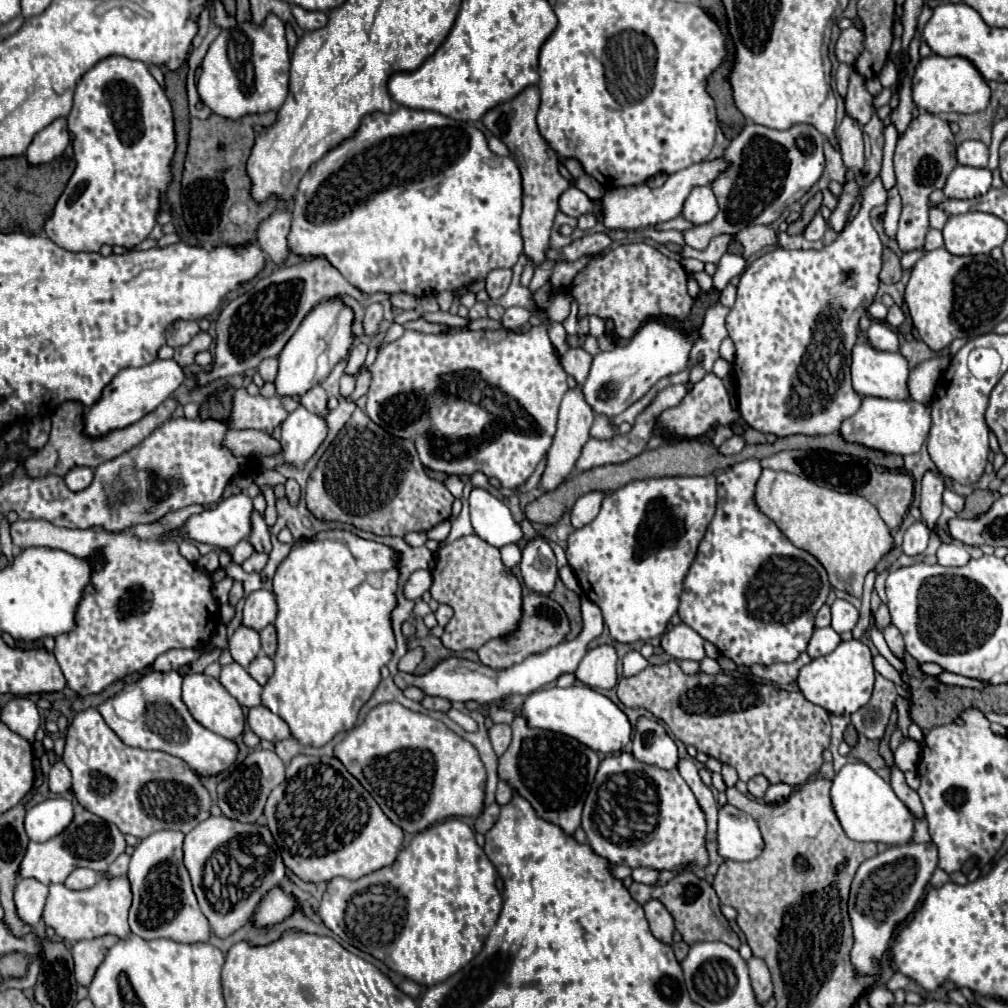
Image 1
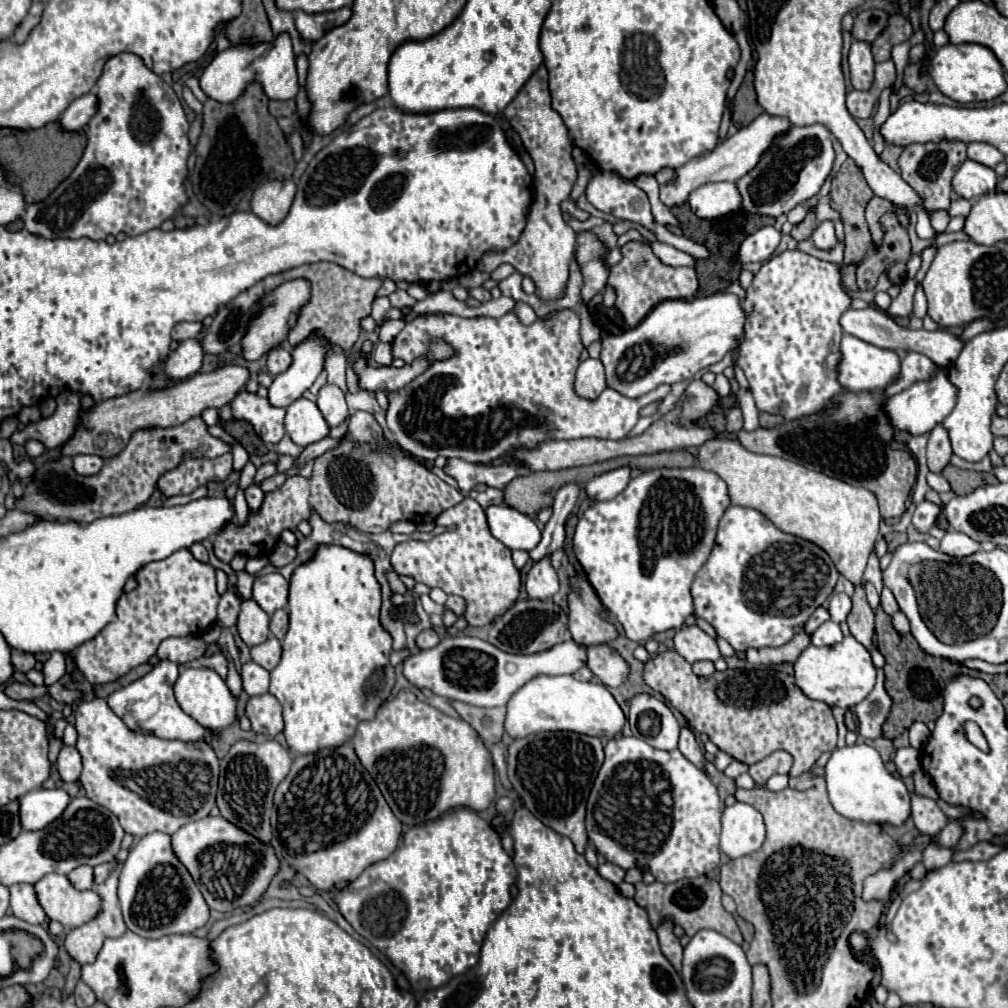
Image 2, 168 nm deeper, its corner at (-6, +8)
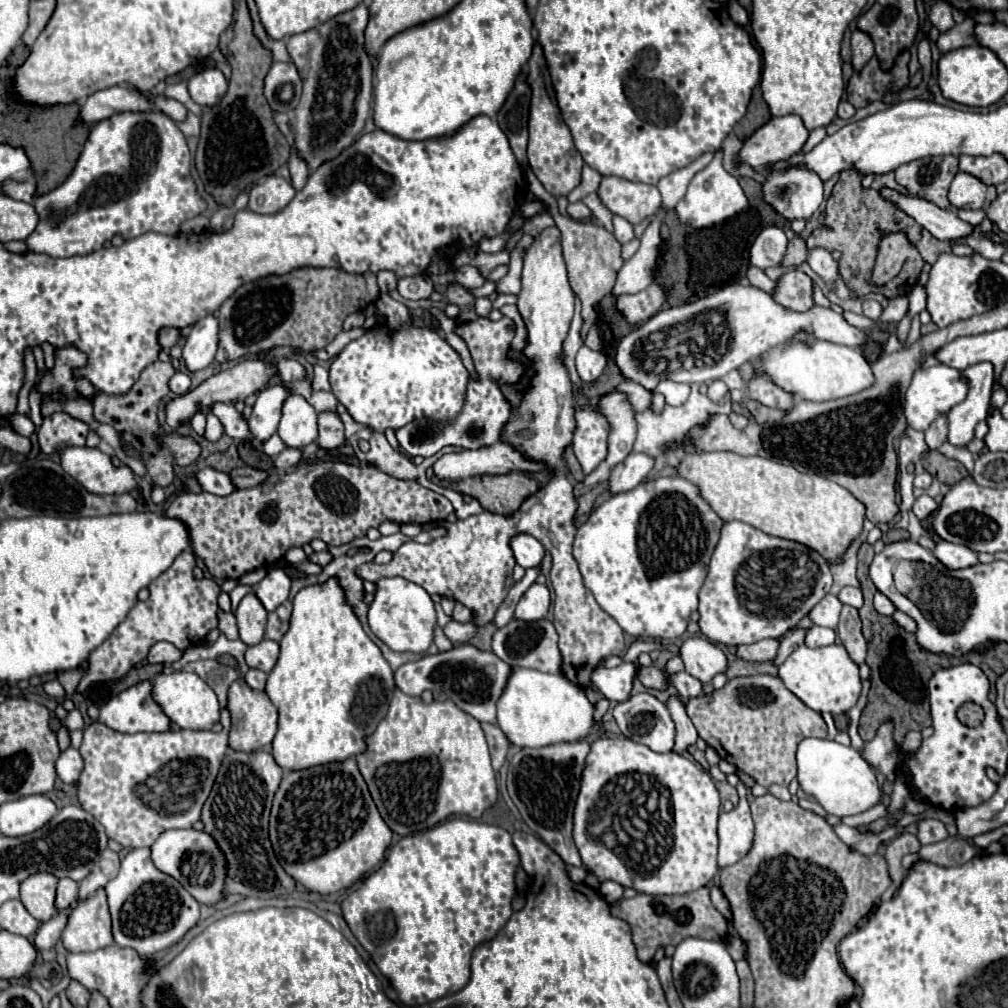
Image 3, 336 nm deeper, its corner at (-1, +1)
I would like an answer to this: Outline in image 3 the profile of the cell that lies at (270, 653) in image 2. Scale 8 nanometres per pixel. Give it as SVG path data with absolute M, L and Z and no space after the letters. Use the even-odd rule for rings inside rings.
M263 638L259 644L249 646L245 652L245 660L249 668L257 668L263 672L271 672L277 658L279 658L279 644L269 638Z

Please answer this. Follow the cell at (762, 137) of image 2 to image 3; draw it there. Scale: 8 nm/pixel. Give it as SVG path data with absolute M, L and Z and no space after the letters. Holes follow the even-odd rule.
M797 114L771 118L743 144L741 160L753 170L763 172L769 164L797 154L807 138L809 130Z

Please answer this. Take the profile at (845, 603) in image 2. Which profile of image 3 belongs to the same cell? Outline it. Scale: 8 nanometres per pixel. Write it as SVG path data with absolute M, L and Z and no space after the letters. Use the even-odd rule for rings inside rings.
M827 594L813 610L809 610L807 618L817 624L817 626L827 626L827 628L837 628L837 622L839 622L839 614L841 614L841 602L837 596L833 594Z

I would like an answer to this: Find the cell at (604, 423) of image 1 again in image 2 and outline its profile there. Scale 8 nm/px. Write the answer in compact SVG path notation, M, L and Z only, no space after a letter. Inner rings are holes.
M574 309L552 311L532 325L522 325L514 313L506 313L498 319L414 315L392 341L392 359L412 363L418 357L426 357L430 345L436 341L448 343L454 349L454 355L446 361L432 361L428 369L402 387L402 391L390 391L386 409L386 423L396 443L404 451L426 461L434 461L436 457L456 457L466 463L492 463L506 455L510 447L526 447L526 451L530 451L530 447L538 447L538 443L544 443L546 439L624 439L636 425L638 411L670 393L670 385L658 385L638 399L622 397L614 389L602 391L596 401L578 397L574 393L574 373L584 345L580 341L580 321Z

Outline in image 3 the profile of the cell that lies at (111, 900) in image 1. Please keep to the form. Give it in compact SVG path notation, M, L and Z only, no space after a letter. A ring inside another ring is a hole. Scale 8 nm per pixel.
M37 872L21 882L21 902L33 918L47 922L55 916L55 888L57 878L49 872Z

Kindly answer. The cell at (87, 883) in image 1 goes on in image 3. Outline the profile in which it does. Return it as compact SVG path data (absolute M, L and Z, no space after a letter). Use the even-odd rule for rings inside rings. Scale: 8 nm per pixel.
M61 878L57 884L57 898L55 898L57 910L69 908L77 900L77 892L79 892L79 884L75 880Z

